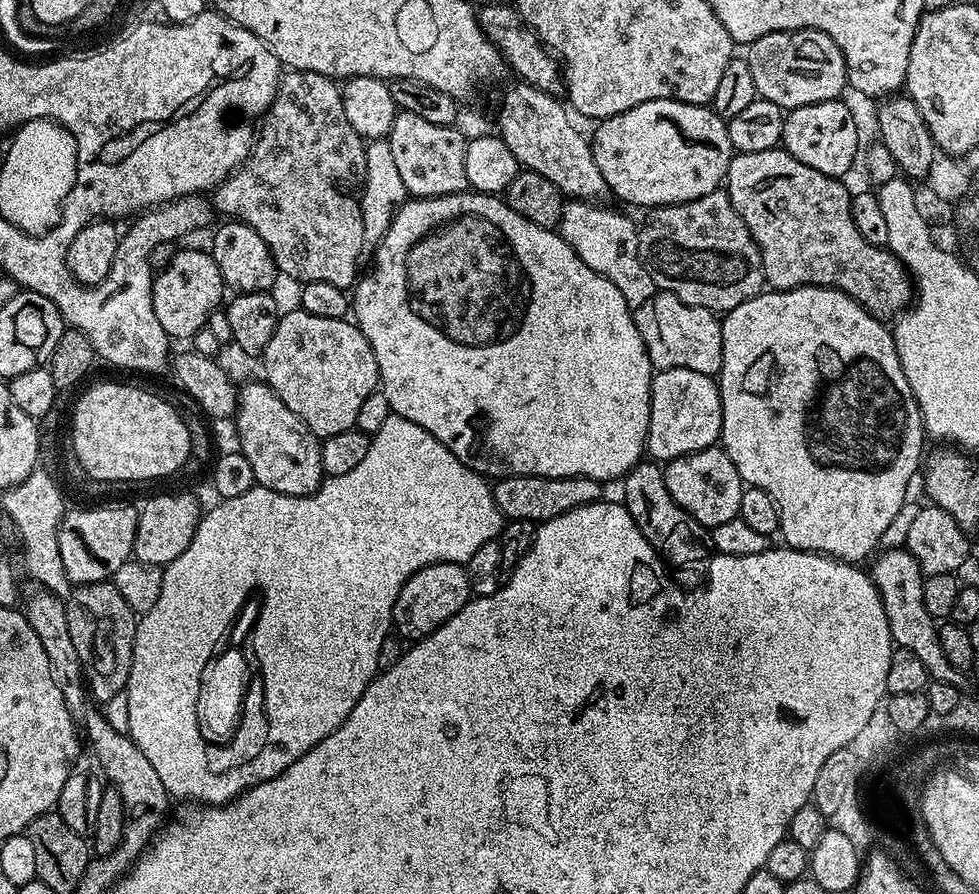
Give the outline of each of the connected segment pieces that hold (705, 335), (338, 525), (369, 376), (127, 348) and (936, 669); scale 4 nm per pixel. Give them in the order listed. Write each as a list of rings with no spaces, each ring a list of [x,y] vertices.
[[[657,291],[650,302],[634,309],[634,315],[638,334],[642,334],[642,342],[646,346],[653,369],[698,370],[698,374],[706,374],[713,378],[719,377],[720,367],[722,366],[722,330],[717,313],[698,306],[690,306],[669,292]]]
[[[395,414],[388,416],[386,422],[382,422],[382,430],[378,430],[371,437],[370,450],[366,450],[366,458],[362,458],[362,462],[358,462],[358,466],[354,466],[354,470],[349,470],[346,474],[327,477],[320,488],[316,492],[311,492],[309,496],[278,494],[269,488],[257,486],[246,490],[246,494],[238,494],[238,498],[216,502],[216,505],[209,512],[207,509],[200,517],[200,525],[196,528],[190,546],[186,546],[186,550],[182,550],[182,554],[178,554],[178,558],[174,558],[174,562],[170,562],[164,568],[162,594],[158,594],[158,602],[154,602],[150,611],[143,613],[137,619],[136,637],[132,647],[130,678],[126,689],[126,697],[128,696],[126,731],[138,746],[138,750],[142,750],[142,754],[146,754],[146,758],[150,758],[150,766],[154,766],[158,778],[162,778],[162,786],[168,791],[169,797],[181,796],[181,801],[195,802],[205,806],[219,806],[229,803],[235,800],[237,796],[241,796],[247,788],[253,788],[256,784],[261,784],[278,774],[282,774],[282,770],[286,770],[294,762],[298,762],[298,758],[302,758],[302,754],[306,754],[306,750],[310,750],[315,744],[322,742],[322,738],[334,734],[334,730],[338,730],[338,726],[342,726],[342,722],[346,722],[346,718],[350,714],[350,710],[354,710],[358,698],[362,698],[362,694],[368,689],[372,679],[381,671],[378,664],[379,647],[393,631],[392,611],[394,610],[394,602],[398,602],[398,594],[404,583],[418,570],[422,570],[431,564],[467,565],[468,560],[474,558],[474,554],[478,554],[478,550],[482,550],[482,546],[493,543],[499,537],[504,530],[505,523],[506,518],[500,513],[492,497],[492,484],[481,473],[475,472],[473,468],[467,468],[451,450],[442,446],[442,442],[438,442],[438,438],[434,438],[426,430],[422,430],[422,426],[414,426],[414,422]]]
[[[293,307],[293,312],[285,311],[274,330],[274,338],[264,347],[263,379],[306,422],[308,431],[321,438],[342,434],[342,430],[356,427],[358,410],[362,410],[362,402],[372,392],[377,391],[380,384],[378,362],[374,358],[374,350],[370,342],[360,333],[351,319],[335,320],[334,318],[318,318],[318,314],[310,314],[304,308]]]
[[[203,195],[178,196],[155,208],[145,208],[131,221],[133,224],[128,229],[123,229],[110,274],[106,274],[102,282],[79,289],[78,327],[81,332],[94,334],[92,348],[101,361],[105,360],[116,368],[133,368],[136,372],[160,372],[169,367],[170,337],[166,330],[162,330],[158,314],[154,314],[154,276],[148,265],[150,250],[161,242],[179,241],[179,236],[184,236],[195,228],[206,227],[212,216],[214,217],[214,209]]]
[[[904,546],[882,552],[871,561],[873,564],[872,568],[870,567],[870,575],[876,589],[880,591],[882,606],[886,610],[886,622],[890,622],[893,645],[896,648],[909,648],[922,662],[922,666],[926,666],[932,680],[945,680],[956,684],[958,674],[949,666],[942,654],[937,621],[933,620],[930,614],[926,614],[926,602],[922,602],[925,575],[921,572],[919,563]]]

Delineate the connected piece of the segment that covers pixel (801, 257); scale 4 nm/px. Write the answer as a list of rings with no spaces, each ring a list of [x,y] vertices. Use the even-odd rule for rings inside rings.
[[[777,146],[757,152],[736,152],[728,167],[726,191],[762,254],[764,283],[769,289],[785,292],[807,284],[837,288],[839,292],[847,292],[872,316],[895,318],[914,299],[912,277],[904,269],[903,262],[887,247],[866,242],[866,238],[858,234],[852,217],[853,193],[848,192],[844,183],[843,179],[827,176],[814,170],[814,166],[798,162],[798,158]]]

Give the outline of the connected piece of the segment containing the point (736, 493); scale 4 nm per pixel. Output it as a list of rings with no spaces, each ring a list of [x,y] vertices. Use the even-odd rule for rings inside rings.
[[[713,446],[667,461],[664,481],[666,490],[670,490],[670,498],[674,498],[674,502],[678,502],[678,506],[682,506],[682,510],[695,523],[704,525],[705,529],[717,528],[722,526],[722,522],[730,522],[740,515],[740,503],[746,485],[740,479],[738,470],[734,470],[734,462],[730,462],[723,447]]]

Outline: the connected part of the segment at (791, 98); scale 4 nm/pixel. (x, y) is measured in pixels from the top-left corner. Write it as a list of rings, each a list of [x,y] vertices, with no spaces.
[[[801,28],[798,32],[771,32],[758,38],[747,52],[746,59],[750,66],[750,74],[754,74],[757,97],[774,102],[785,110],[837,99],[841,95],[840,91],[845,91],[848,83],[848,71],[838,46],[829,36],[815,32],[813,28]]]

